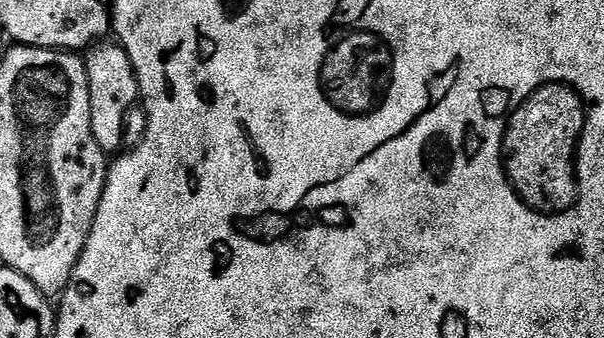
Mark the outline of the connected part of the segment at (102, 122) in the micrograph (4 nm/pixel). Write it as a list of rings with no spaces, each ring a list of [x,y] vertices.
[[[101,42],[88,49],[84,62],[91,94],[91,134],[95,134],[95,142],[99,142],[105,153],[117,154],[122,151],[125,123],[129,120],[129,111],[132,110],[133,103],[138,103],[139,93],[137,75],[131,66],[131,58],[127,58],[120,43],[109,43]]]

